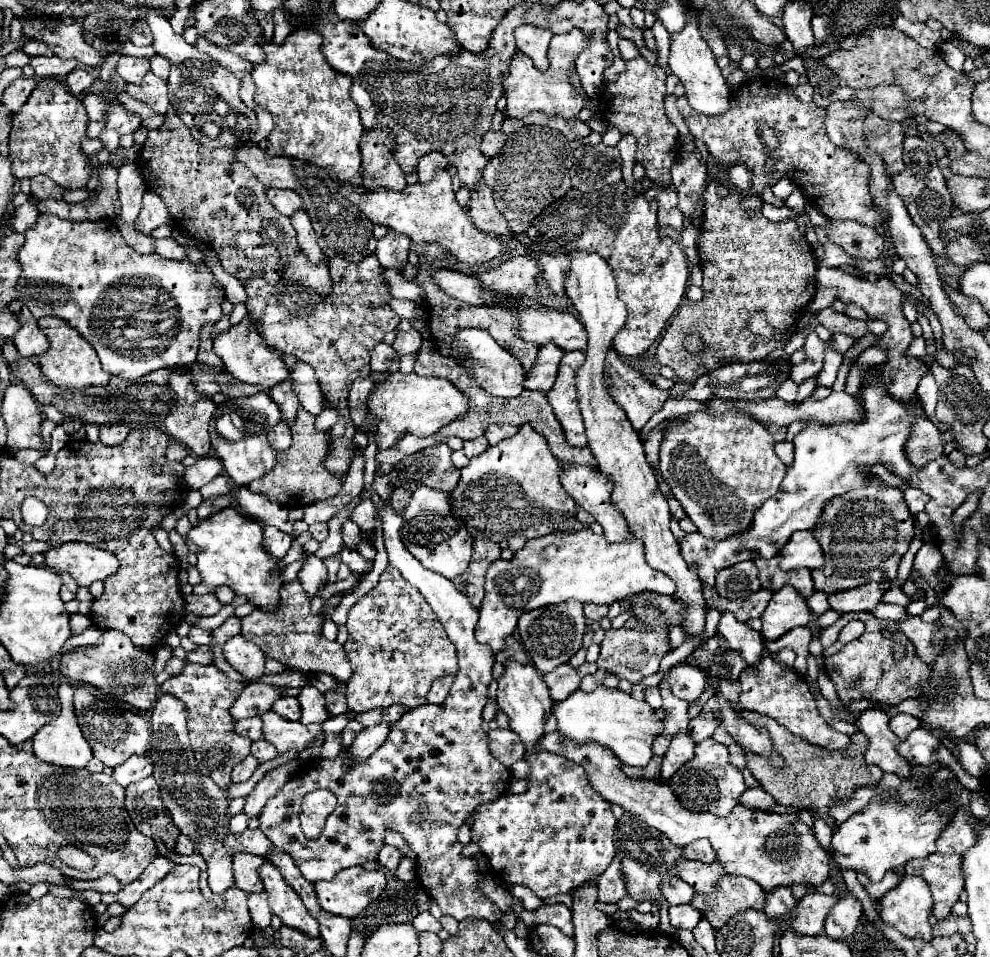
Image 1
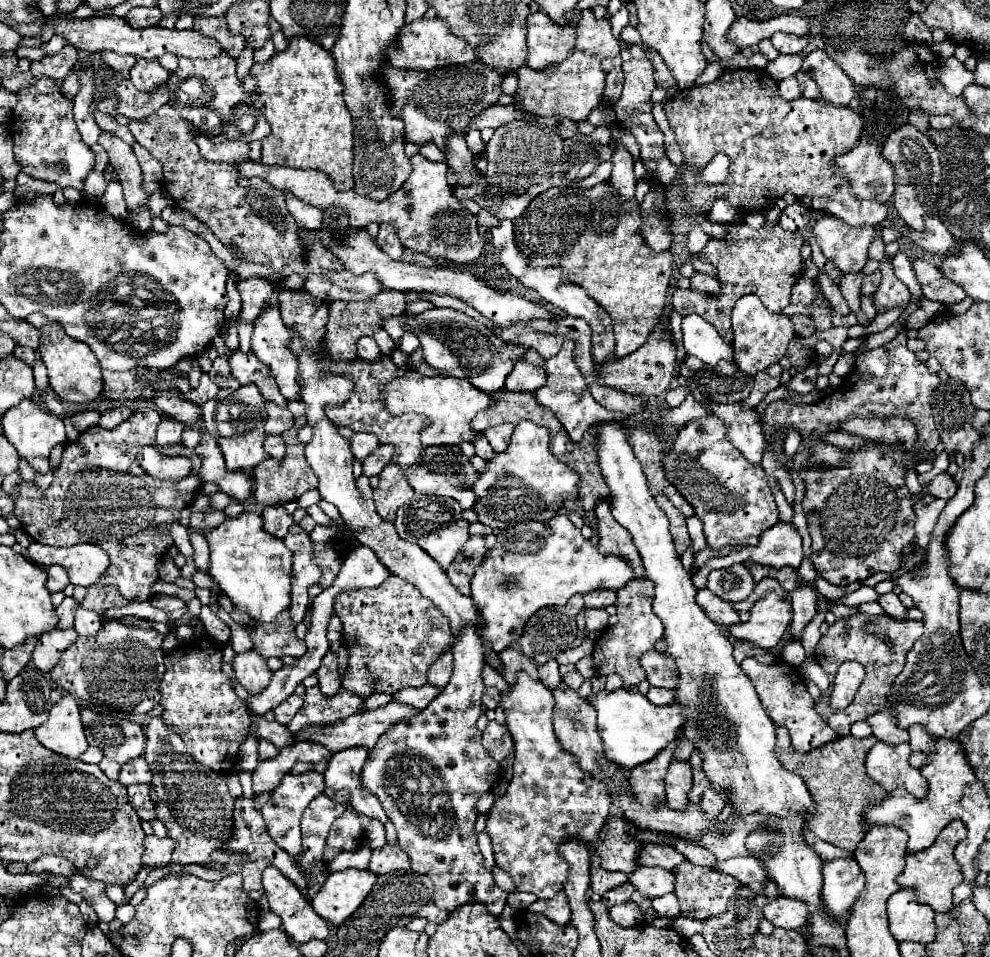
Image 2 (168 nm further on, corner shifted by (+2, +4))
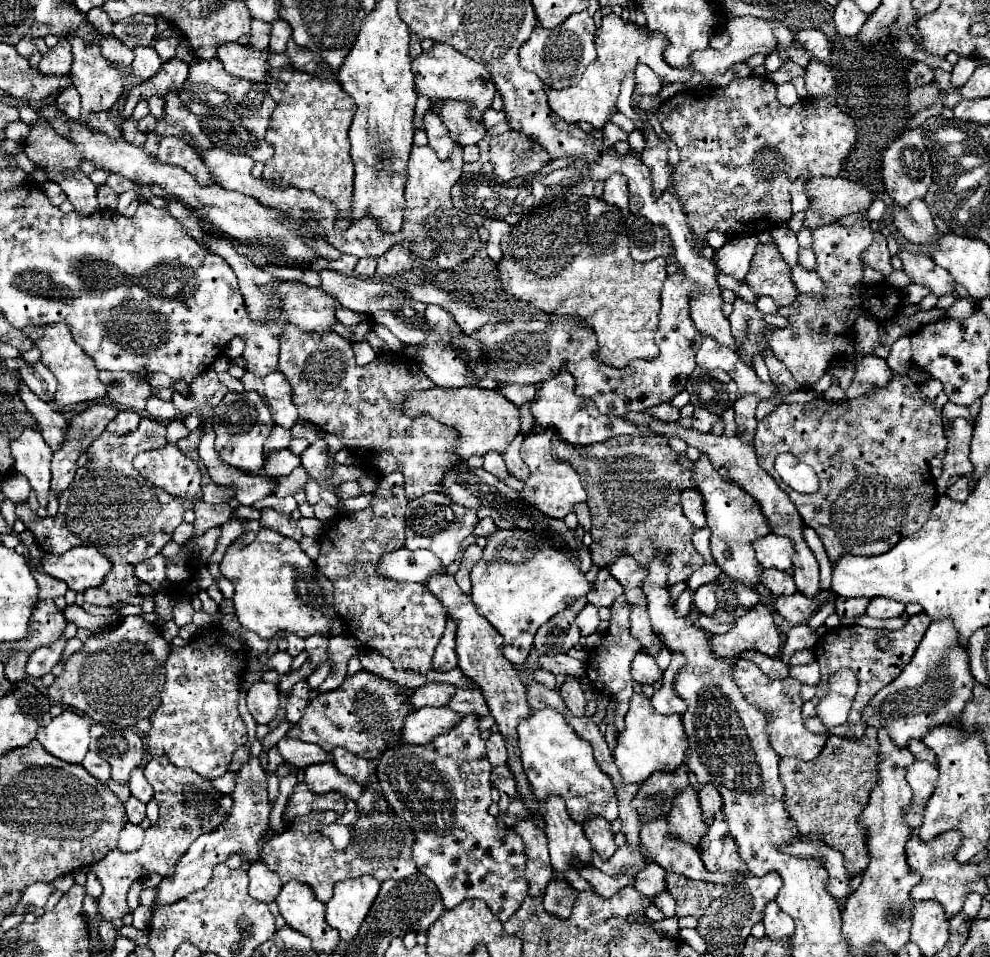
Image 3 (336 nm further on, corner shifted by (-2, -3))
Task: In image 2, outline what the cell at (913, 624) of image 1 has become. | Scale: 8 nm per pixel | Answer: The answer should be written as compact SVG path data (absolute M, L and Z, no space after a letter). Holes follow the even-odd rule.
M889 592L889 594L883 594L881 598L879 598L879 604L881 604L881 608L885 610L885 614L887 616L891 616L891 618L895 618L895 620L907 620L907 608L899 602L899 596L897 594L893 594L893 592Z

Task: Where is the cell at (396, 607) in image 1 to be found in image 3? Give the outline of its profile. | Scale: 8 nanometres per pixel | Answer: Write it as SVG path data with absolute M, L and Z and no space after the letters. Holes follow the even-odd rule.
M389 473L379 479L369 507L363 511L341 513L325 523L319 533L319 557L315 559L335 587L335 609L343 619L345 633L355 637L361 647L373 649L393 661L395 667L403 667L415 673L427 673L435 647L443 635L447 613L441 601L425 589L421 583L385 581L377 573L377 564L384 554L405 545L405 497L403 475Z

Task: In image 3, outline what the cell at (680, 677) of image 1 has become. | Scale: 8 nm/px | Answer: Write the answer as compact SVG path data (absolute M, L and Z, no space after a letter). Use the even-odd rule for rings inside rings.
M645 651L637 653L637 657L631 661L631 671L633 671L633 679L639 683L649 683L653 685L663 673L657 667L655 659L651 655L647 655Z

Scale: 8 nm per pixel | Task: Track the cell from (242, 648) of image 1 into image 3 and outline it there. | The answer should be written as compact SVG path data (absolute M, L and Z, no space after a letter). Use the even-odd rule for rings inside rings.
M259 681L247 691L247 709L255 723L269 725L279 711L279 689L277 685Z

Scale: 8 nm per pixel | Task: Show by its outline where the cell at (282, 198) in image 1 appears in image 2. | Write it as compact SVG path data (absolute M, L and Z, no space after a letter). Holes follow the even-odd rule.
M287 190L283 192L283 196L287 200L287 210L291 212L291 216L295 218L299 228L307 228L307 230L319 230L321 228L321 216L323 216L321 210L301 202L295 194L289 194Z

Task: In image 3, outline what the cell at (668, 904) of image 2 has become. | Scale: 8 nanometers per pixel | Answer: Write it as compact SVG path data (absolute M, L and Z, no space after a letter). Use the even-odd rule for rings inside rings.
M661 893L661 897L657 897L657 901L653 901L653 905L657 909L661 909L667 917L673 917L675 915L675 901L669 893Z

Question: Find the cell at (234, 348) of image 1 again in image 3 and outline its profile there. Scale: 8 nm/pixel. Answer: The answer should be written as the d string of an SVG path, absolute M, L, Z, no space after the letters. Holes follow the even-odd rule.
M273 371L265 377L255 377L253 373L243 375L245 391L261 393L261 399L267 401L273 413L273 421L285 429L291 429L297 423L297 407L291 401L291 385L287 377L281 377L279 371Z

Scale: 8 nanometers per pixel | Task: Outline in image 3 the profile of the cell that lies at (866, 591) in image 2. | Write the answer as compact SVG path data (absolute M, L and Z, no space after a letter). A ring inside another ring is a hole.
M807 623L803 625L795 625L791 627L791 631L787 633L787 641L785 641L785 647L783 647L783 653L781 653L781 661L787 663L789 657L799 651L799 649L813 649L817 641L817 635L807 627Z

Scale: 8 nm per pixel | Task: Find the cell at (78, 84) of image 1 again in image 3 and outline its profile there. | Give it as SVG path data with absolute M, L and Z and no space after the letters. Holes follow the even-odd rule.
M73 87L65 89L63 93L59 93L59 95L55 97L55 101L57 101L57 105L63 109L63 113L65 113L69 119L79 119L79 115L81 115L81 100L77 89L73 89Z

